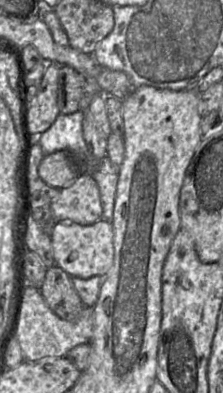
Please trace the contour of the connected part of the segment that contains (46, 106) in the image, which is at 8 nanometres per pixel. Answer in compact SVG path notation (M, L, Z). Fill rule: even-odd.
M48 63L48 68L41 80L40 85L38 88L36 88L35 95L29 99L28 104L28 126L31 133L35 135L35 138L46 130L48 130L51 125L55 122L56 118L61 114L58 106L58 78L59 78L59 69L62 68L62 66L67 65L59 65L55 63Z

